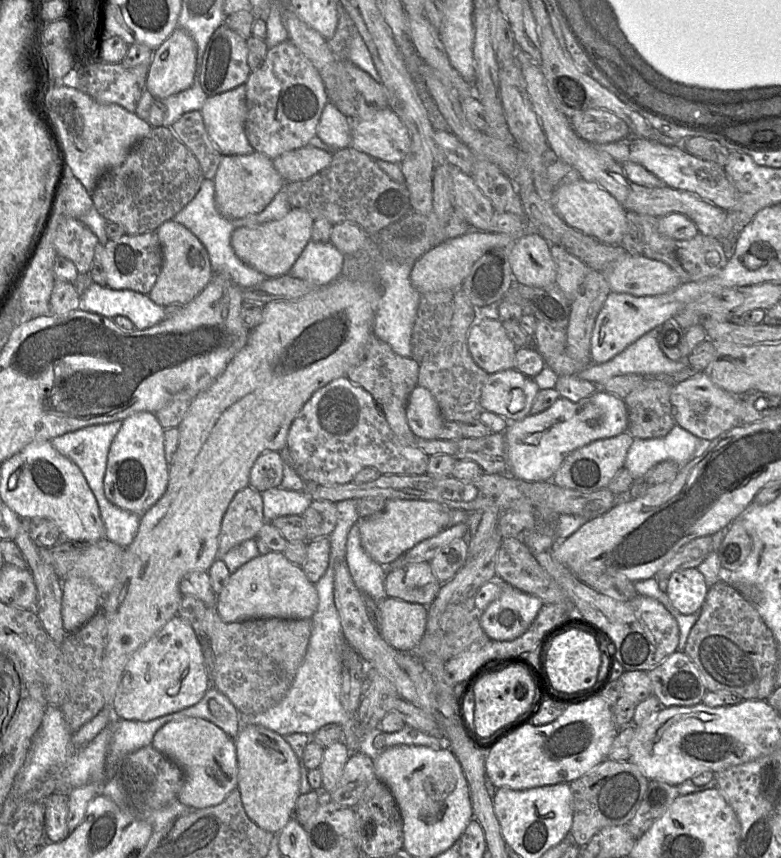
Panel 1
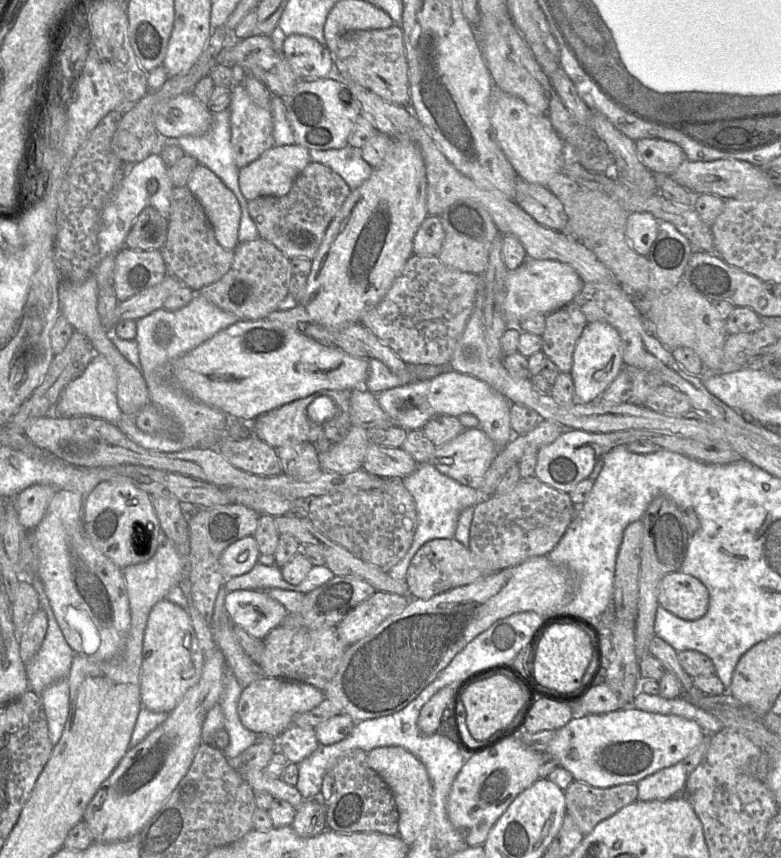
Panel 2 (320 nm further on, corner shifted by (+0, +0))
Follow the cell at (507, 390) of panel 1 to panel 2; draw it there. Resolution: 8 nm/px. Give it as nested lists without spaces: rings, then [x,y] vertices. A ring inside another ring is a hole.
[[[453,369],[435,378],[412,381],[376,395],[379,405],[394,424],[408,431],[421,430],[434,416],[460,417],[470,413],[478,418],[479,428],[495,443],[499,452],[510,443],[513,437],[510,418],[511,403],[485,381]]]

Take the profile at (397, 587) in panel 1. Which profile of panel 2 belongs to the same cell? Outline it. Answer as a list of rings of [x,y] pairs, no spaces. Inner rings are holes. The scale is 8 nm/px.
[[[377,591],[352,609],[337,625],[338,635],[348,647],[364,638],[387,618],[401,613],[409,598],[390,592]]]

